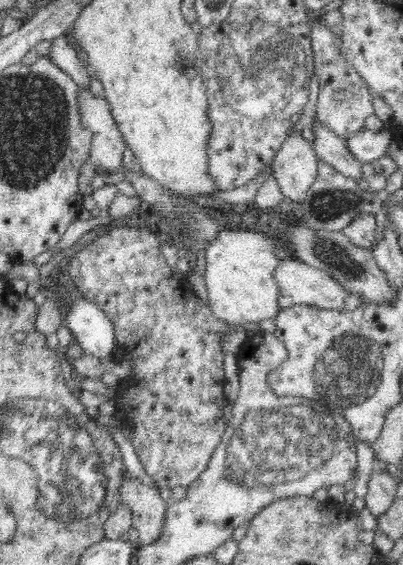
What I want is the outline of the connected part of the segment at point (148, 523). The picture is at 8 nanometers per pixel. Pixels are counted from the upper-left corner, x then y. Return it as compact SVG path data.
M125 471L120 488L120 504L131 508L132 527L139 532L138 544L149 545L159 539L165 523L168 503L160 497L156 487L147 487L139 478Z

